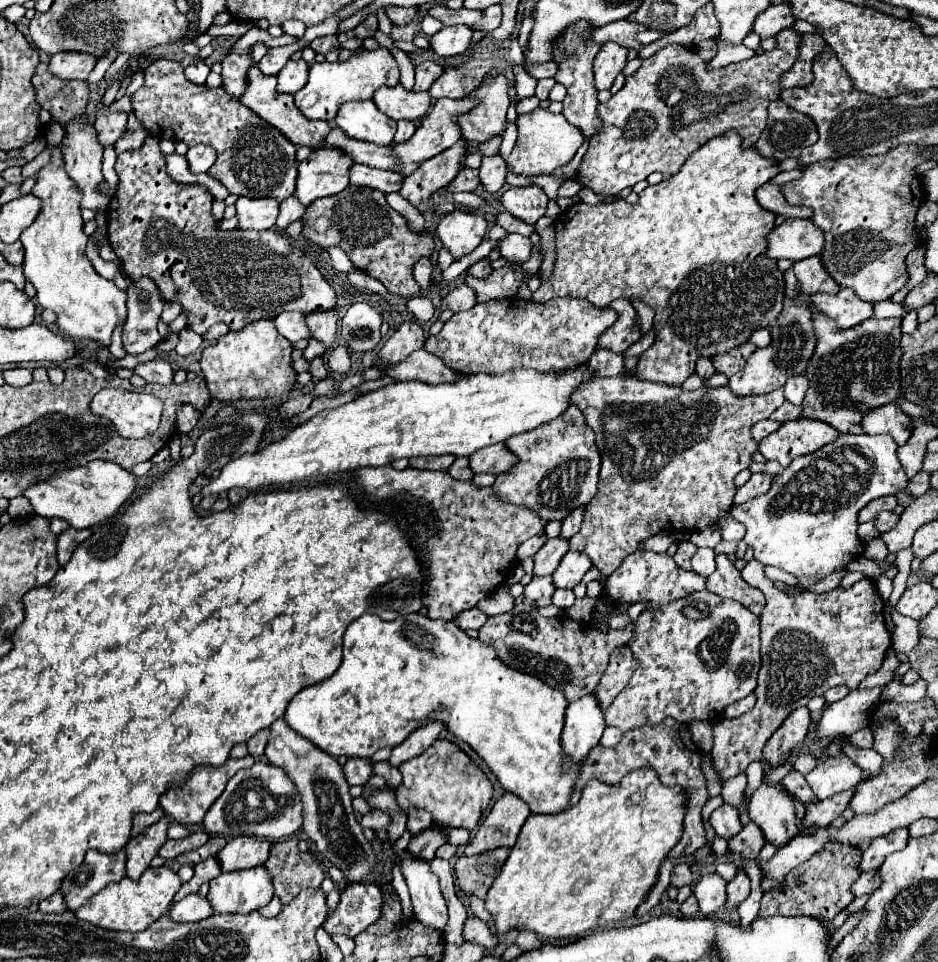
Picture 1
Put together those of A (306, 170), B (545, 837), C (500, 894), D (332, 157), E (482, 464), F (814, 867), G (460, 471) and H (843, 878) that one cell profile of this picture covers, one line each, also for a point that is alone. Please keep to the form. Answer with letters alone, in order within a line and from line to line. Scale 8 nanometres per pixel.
A D
B C
E
F H
G

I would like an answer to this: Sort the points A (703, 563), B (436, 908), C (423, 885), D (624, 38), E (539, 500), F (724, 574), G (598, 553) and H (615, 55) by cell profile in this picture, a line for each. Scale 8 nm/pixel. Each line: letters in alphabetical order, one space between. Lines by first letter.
A
B C
D
E
F
G
H

